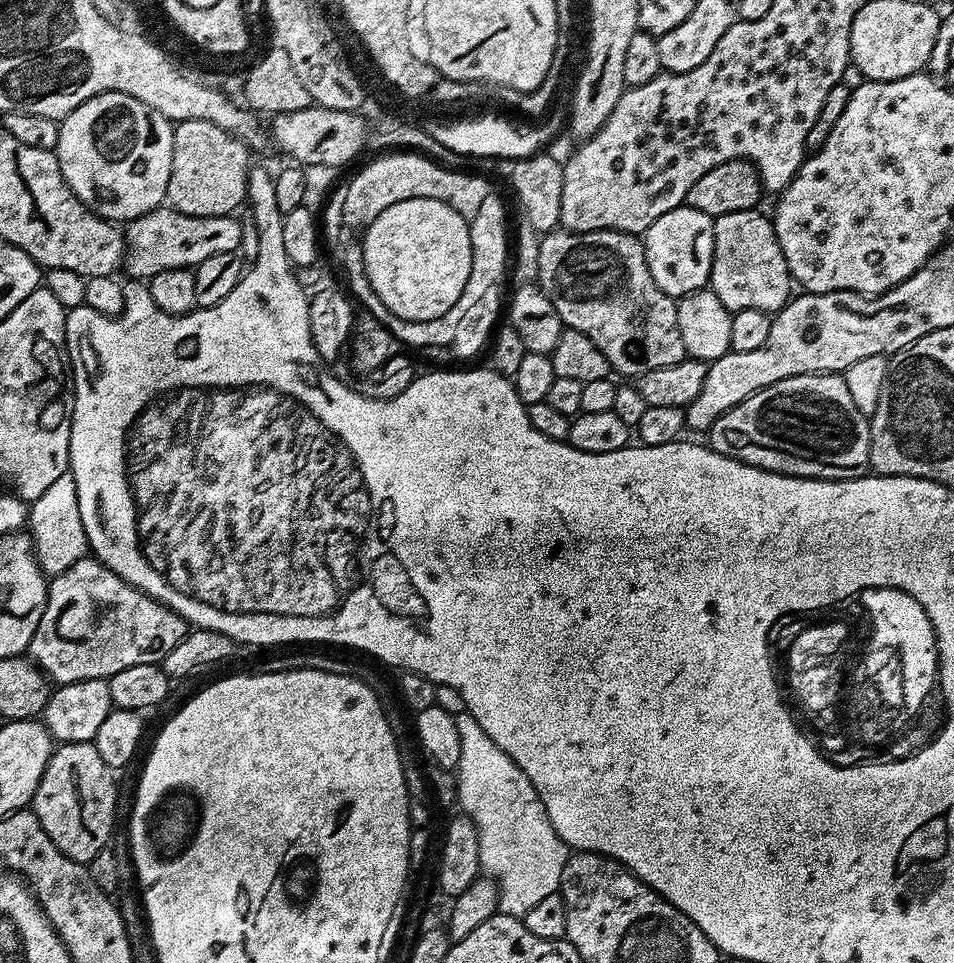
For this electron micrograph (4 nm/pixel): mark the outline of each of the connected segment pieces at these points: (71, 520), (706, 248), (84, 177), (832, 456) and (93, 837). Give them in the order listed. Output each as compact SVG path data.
M71 471L62 474L42 493L42 498L30 504L30 534L34 539L41 567L49 577L65 572L74 562L89 555L86 530L82 526L82 514L78 514L78 490L74 486Z
M681 206L662 214L642 234L646 262L654 282L670 297L689 296L709 287L714 258L714 217Z
M103 92L82 102L59 125L55 154L62 178L91 212L109 222L127 222L165 203L173 121L130 94Z
M815 372L809 376L795 376L794 378L786 378L782 382L774 382L774 386L766 386L750 398L738 402L738 406L726 410L726 414L722 414L722 418L718 418L712 423L711 428L706 433L706 444L713 452L767 472L776 472L780 476L801 476L804 480L857 480L859 476L867 476L870 472L868 451L870 450L871 437L872 425L869 417L858 414L858 406L854 406L853 400L850 399L850 390L846 390L843 375Z
M95 743L60 744L53 751L50 762L38 782L38 790L34 794L30 808L36 813L38 822L42 822L42 830L50 834L54 846L62 850L62 854L80 864L88 864L99 851L109 847L108 839L112 836L112 823L116 820L116 780L113 769L102 762Z

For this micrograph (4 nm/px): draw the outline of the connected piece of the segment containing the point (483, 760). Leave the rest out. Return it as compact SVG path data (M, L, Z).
M462 711L455 716L458 726L458 742L462 742L460 763L454 769L456 777L456 799L463 815L469 816L478 830L478 846L480 847L480 867L491 879L496 881L500 891L499 911L505 916L523 918L526 910L530 910L549 894L560 891L562 870L566 866L570 849L554 830L550 818L546 814L546 806L542 806L542 798L534 790L530 778L522 774L522 770L510 757L498 747L494 738L474 722L469 712Z

